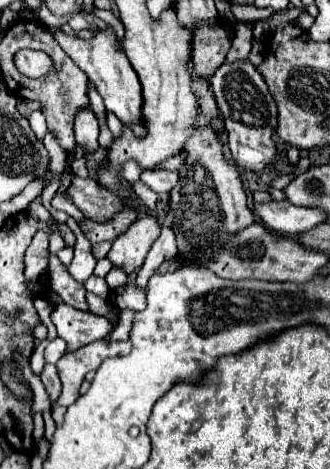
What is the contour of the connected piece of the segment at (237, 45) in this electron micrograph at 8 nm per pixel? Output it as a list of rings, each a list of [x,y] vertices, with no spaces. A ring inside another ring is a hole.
[[[245,24],[235,26],[235,38],[233,38],[233,44],[227,52],[227,62],[229,64],[239,62],[239,60],[247,60],[249,50],[251,50],[251,38],[253,38],[251,28],[247,28]]]

